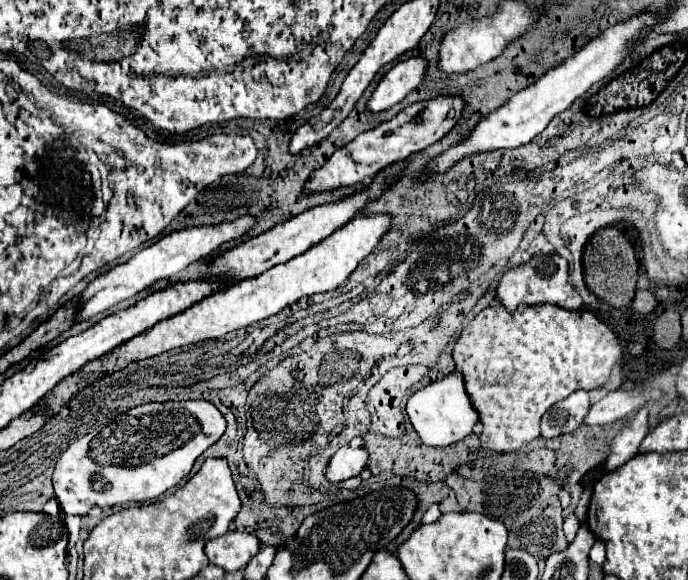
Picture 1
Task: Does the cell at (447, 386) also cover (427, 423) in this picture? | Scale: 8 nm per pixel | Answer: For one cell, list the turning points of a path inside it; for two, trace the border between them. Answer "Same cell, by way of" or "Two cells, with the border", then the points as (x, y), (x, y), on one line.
Same cell, by way of (434, 412)

